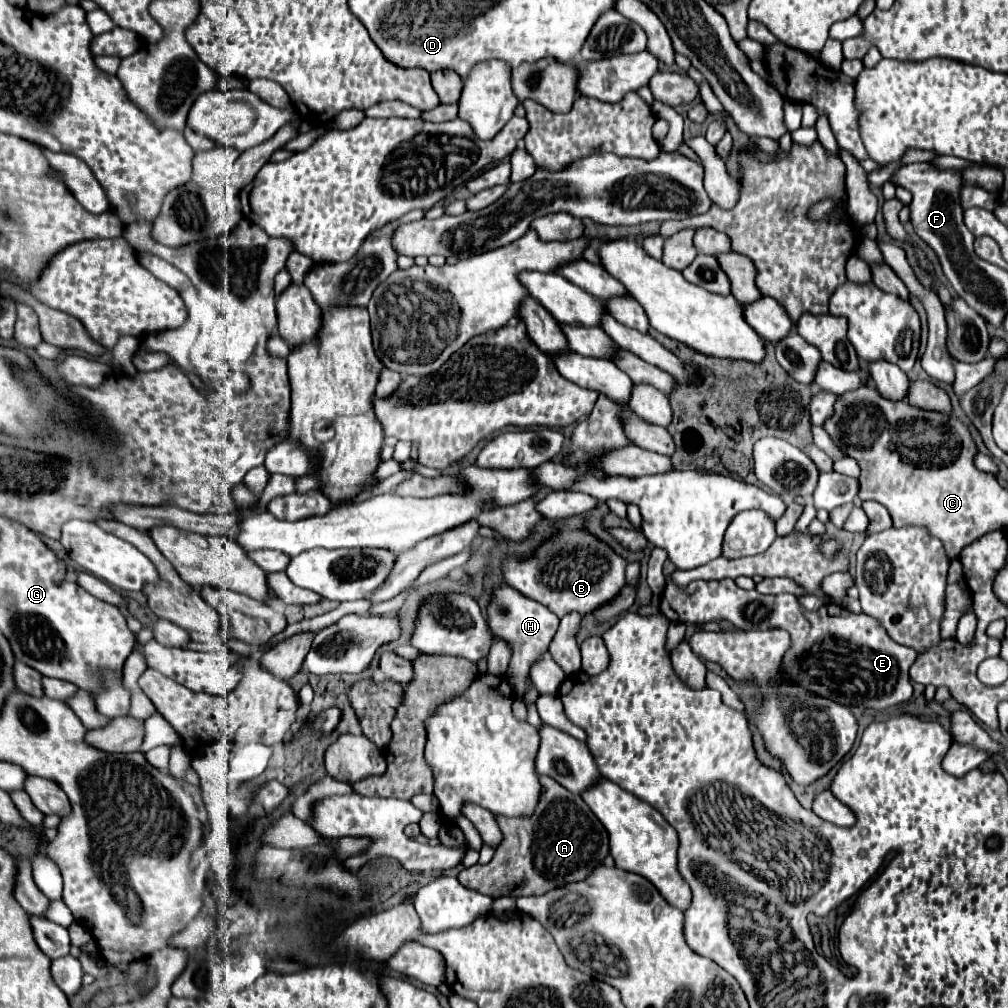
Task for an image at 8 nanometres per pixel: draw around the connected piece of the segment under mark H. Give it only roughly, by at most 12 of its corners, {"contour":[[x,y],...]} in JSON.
{"contour":[[508,583],[486,609],[490,633],[510,645],[506,671],[526,693],[528,669],[556,633],[554,615]]}

